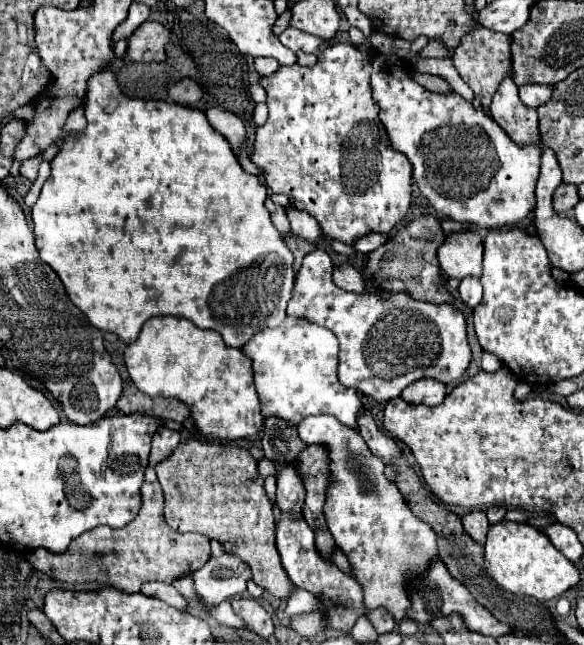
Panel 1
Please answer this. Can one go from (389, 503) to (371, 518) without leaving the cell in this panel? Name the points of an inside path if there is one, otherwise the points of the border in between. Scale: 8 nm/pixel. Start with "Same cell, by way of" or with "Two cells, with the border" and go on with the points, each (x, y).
Same cell, by way of (380, 509)

